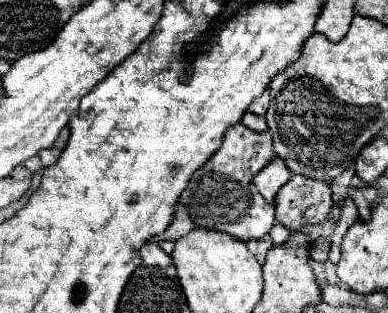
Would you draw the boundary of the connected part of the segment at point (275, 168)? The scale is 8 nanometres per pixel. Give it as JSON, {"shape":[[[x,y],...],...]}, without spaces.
{"shape":[[[278,158],[278,160],[274,160],[274,164],[268,164],[262,172],[258,172],[258,176],[254,176],[254,184],[256,184],[258,192],[262,192],[266,202],[274,204],[278,190],[282,188],[282,184],[286,184],[286,180],[290,180],[290,176],[292,176],[292,172]]]}

